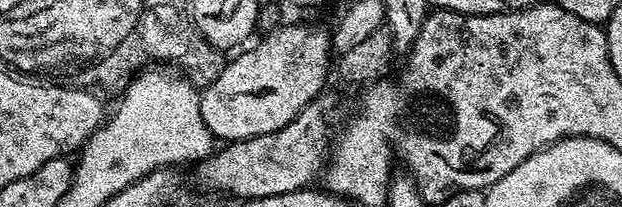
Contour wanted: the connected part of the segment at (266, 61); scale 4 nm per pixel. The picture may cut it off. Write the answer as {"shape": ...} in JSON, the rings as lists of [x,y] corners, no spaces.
{"shape":[[[289,23],[278,31],[261,39],[250,51],[230,58],[223,73],[215,77],[210,87],[200,92],[203,125],[217,141],[236,141],[250,139],[263,133],[275,133],[283,129],[302,109],[322,94],[325,78],[331,75],[331,35],[321,27],[308,27],[305,23]]]}

